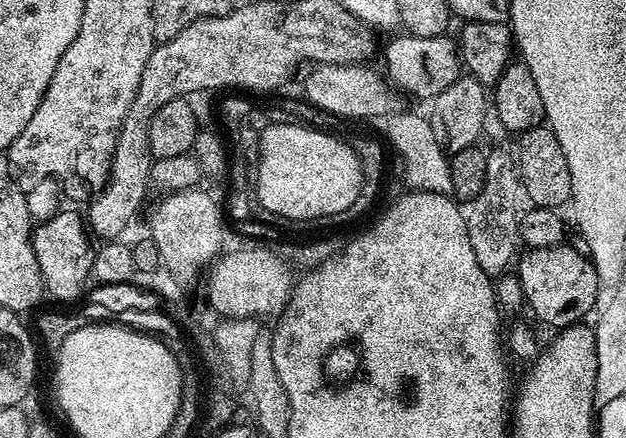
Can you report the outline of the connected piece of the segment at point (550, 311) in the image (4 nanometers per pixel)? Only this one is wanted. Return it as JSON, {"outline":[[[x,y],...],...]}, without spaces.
{"outline":[[[561,244],[536,250],[528,248],[518,258],[520,290],[524,293],[524,298],[528,301],[529,308],[536,313],[538,321],[545,322],[548,326],[556,326],[555,328],[583,323],[593,313],[596,297],[598,296],[598,277],[594,276],[594,268],[597,263],[587,253],[581,252],[579,249],[576,251],[574,247],[568,245]]]}

